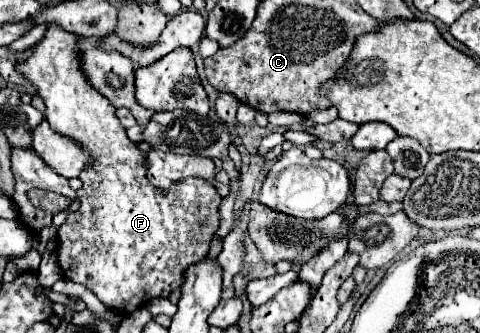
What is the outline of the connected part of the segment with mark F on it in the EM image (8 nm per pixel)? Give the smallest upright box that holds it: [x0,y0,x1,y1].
[18,23,222,313]

